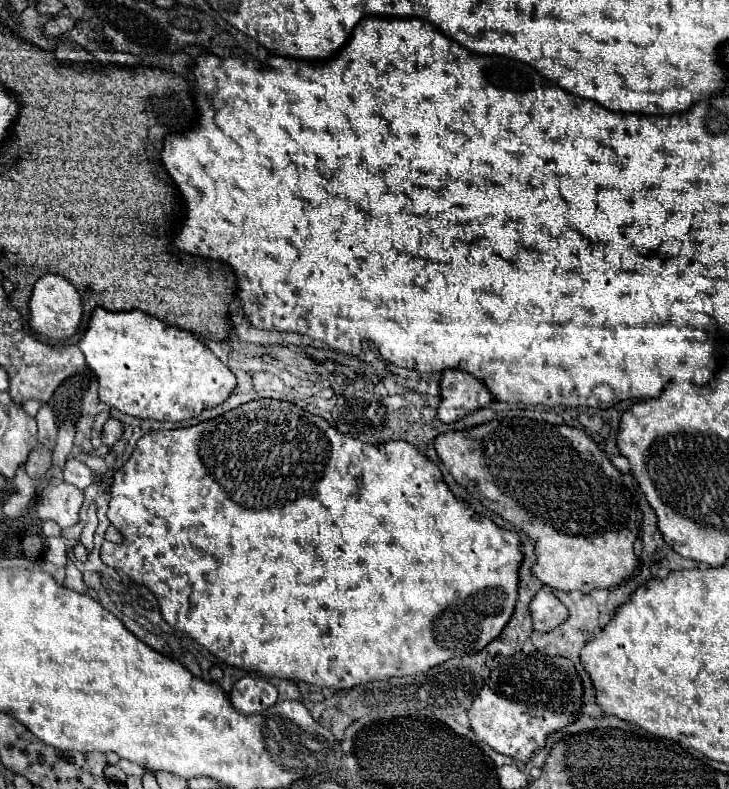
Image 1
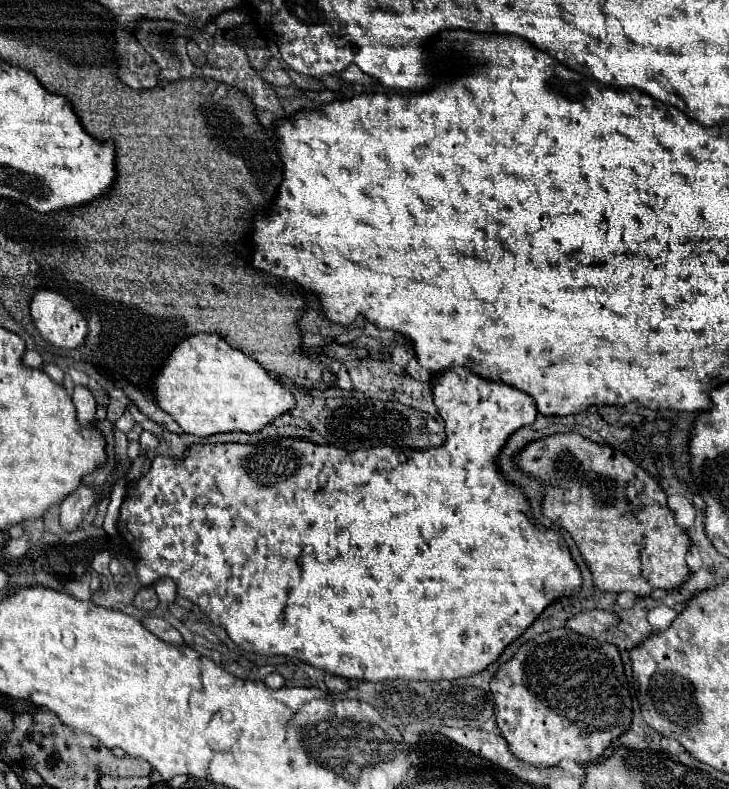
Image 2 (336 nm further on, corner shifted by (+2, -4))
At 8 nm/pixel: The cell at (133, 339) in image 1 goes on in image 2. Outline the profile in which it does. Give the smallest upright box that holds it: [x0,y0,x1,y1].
[156,334,296,438]

